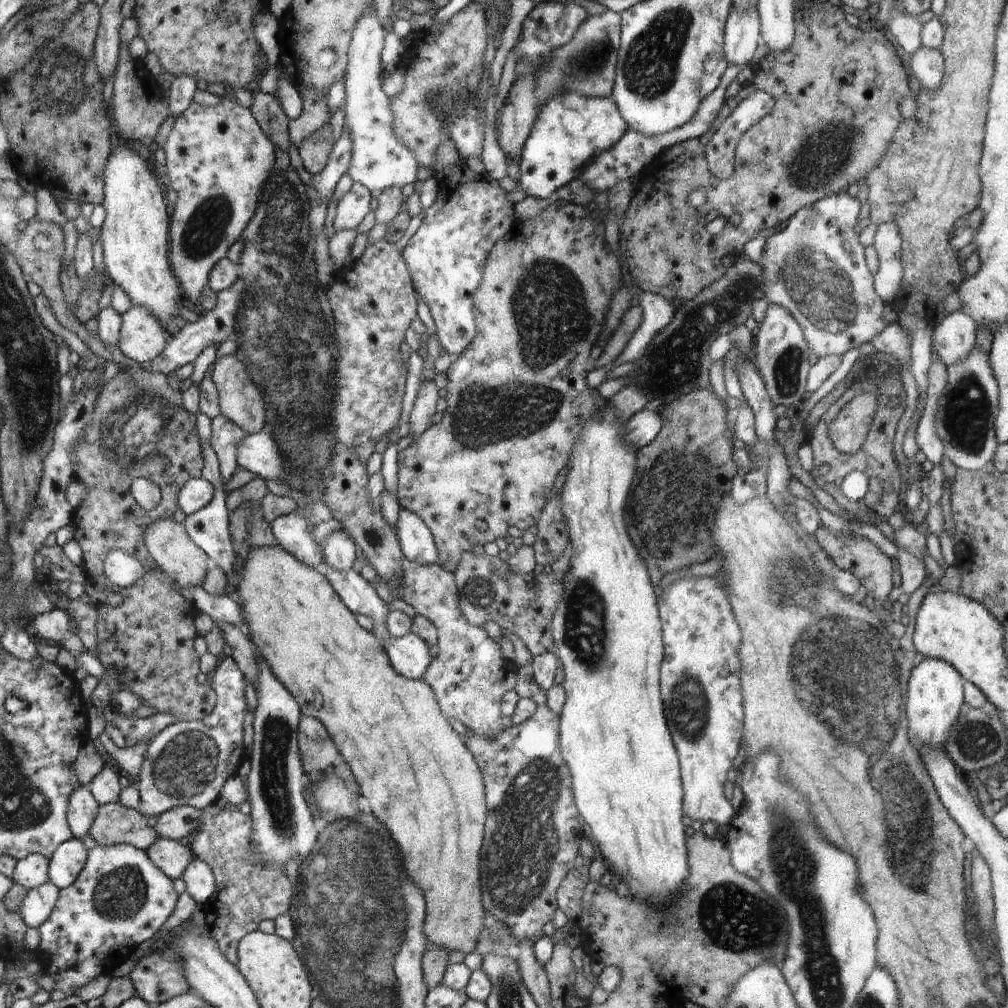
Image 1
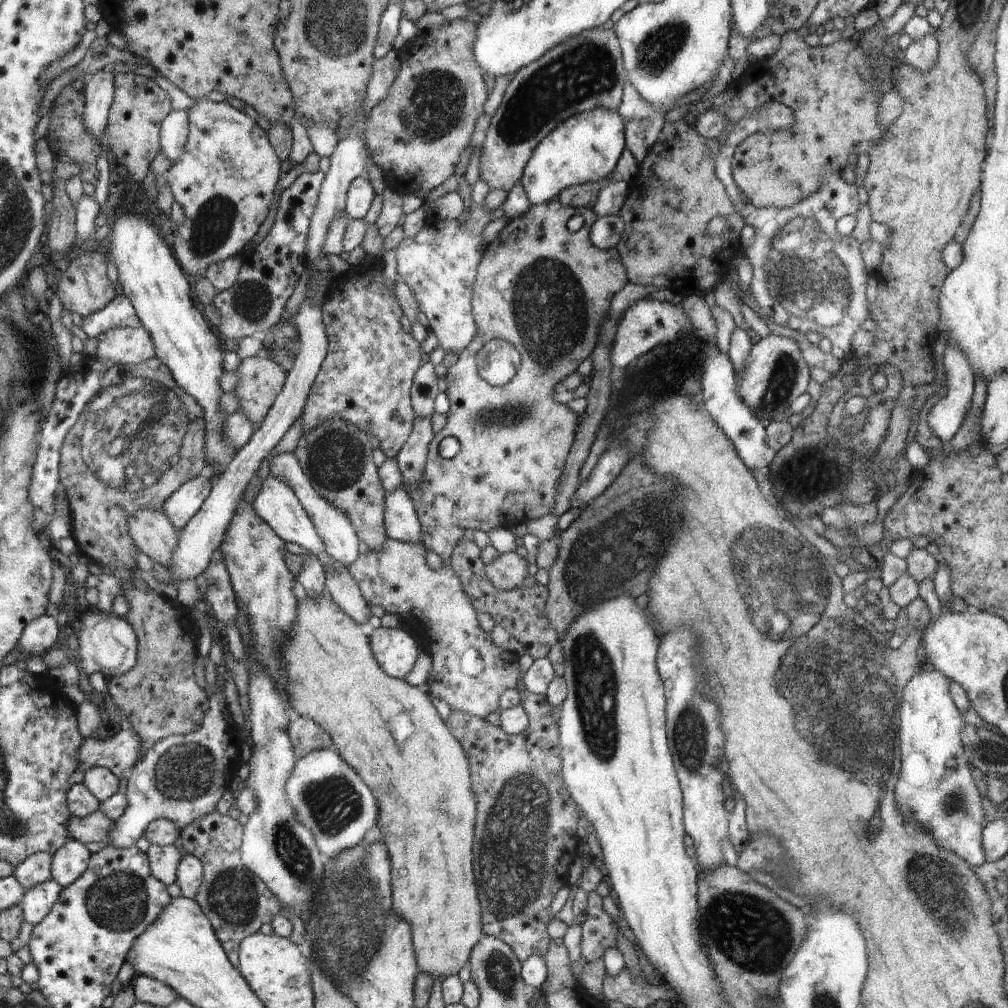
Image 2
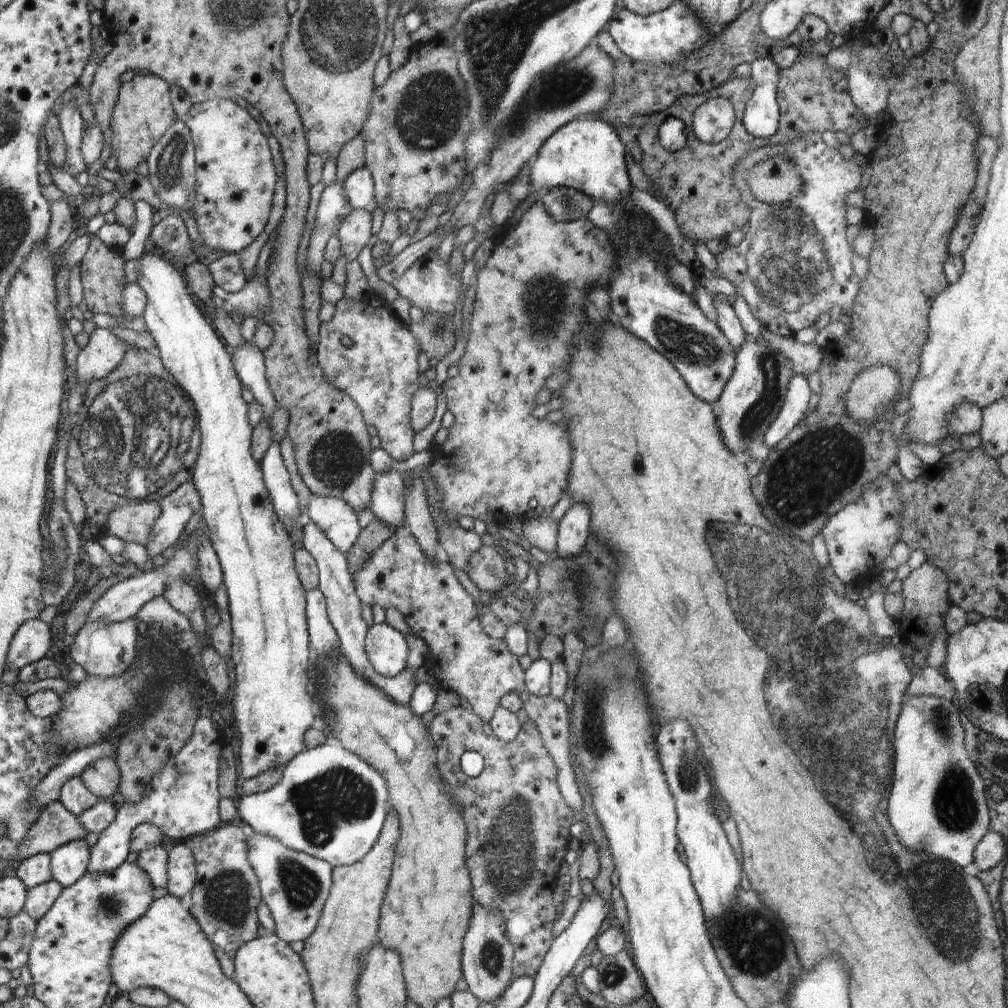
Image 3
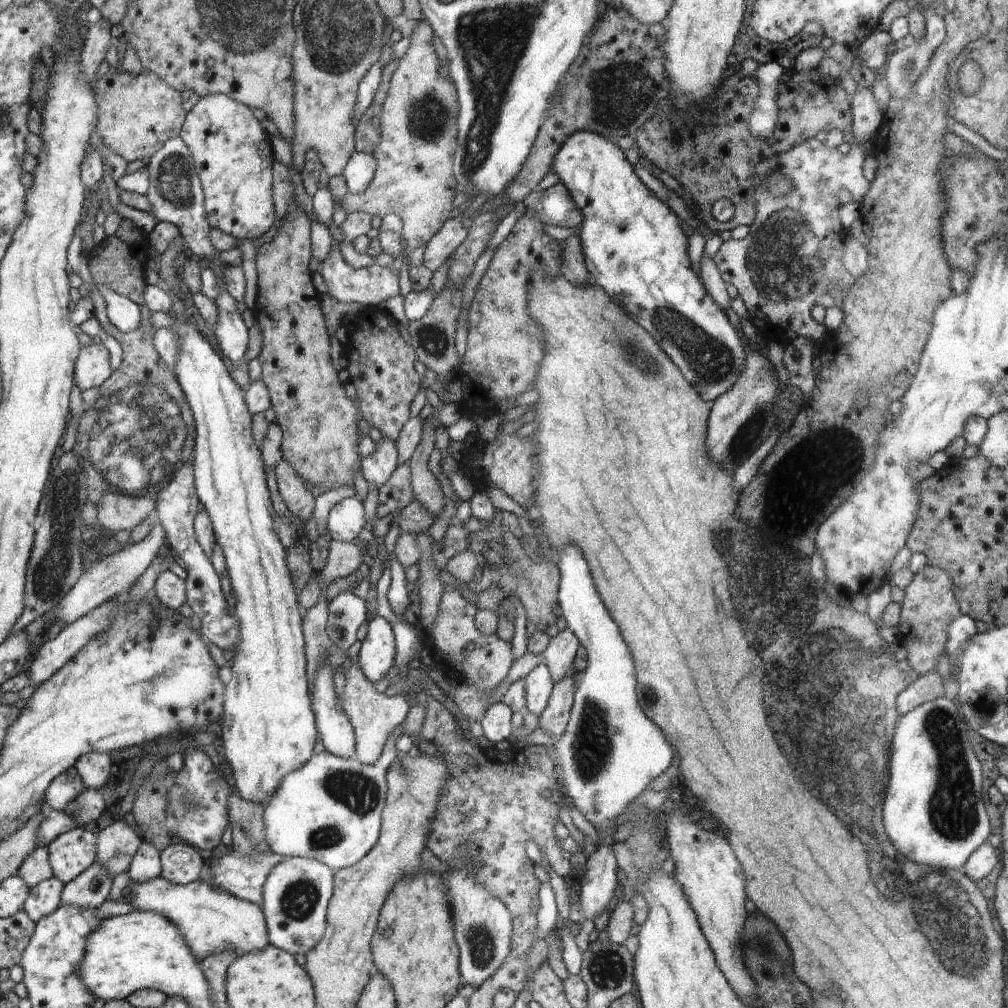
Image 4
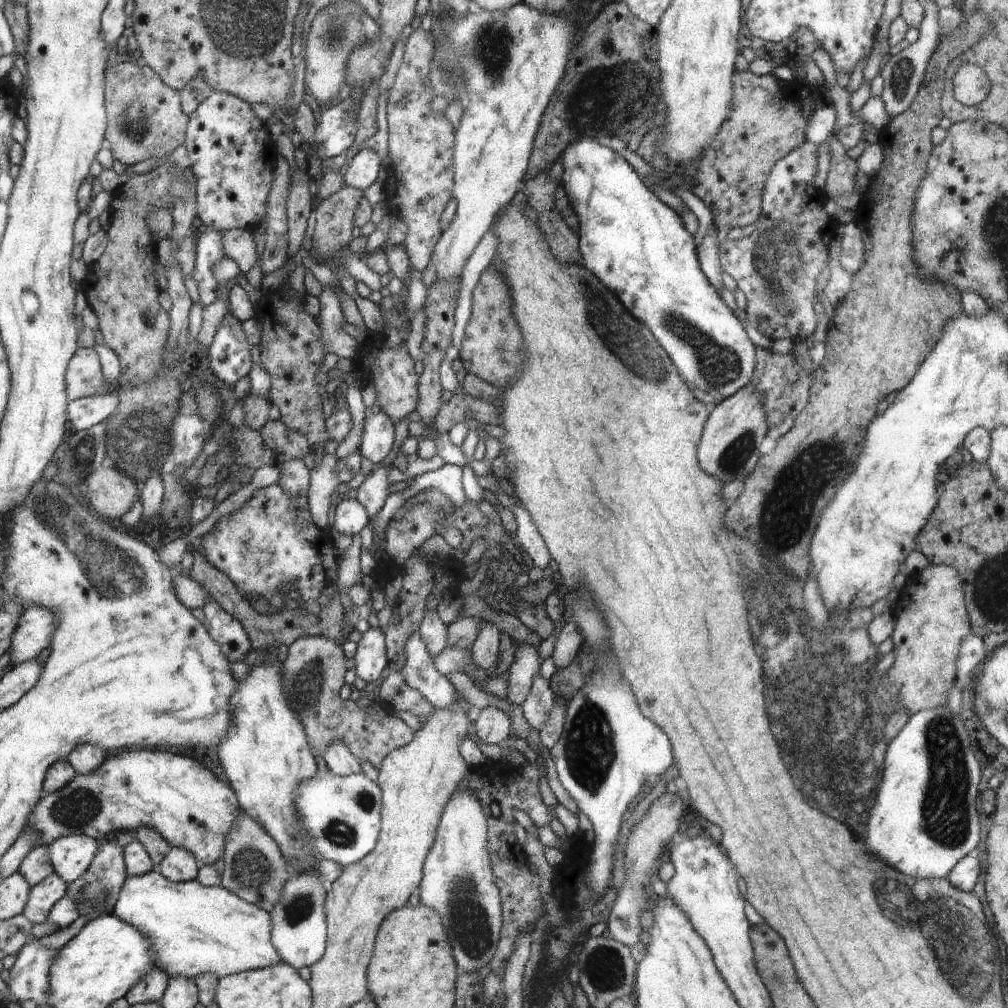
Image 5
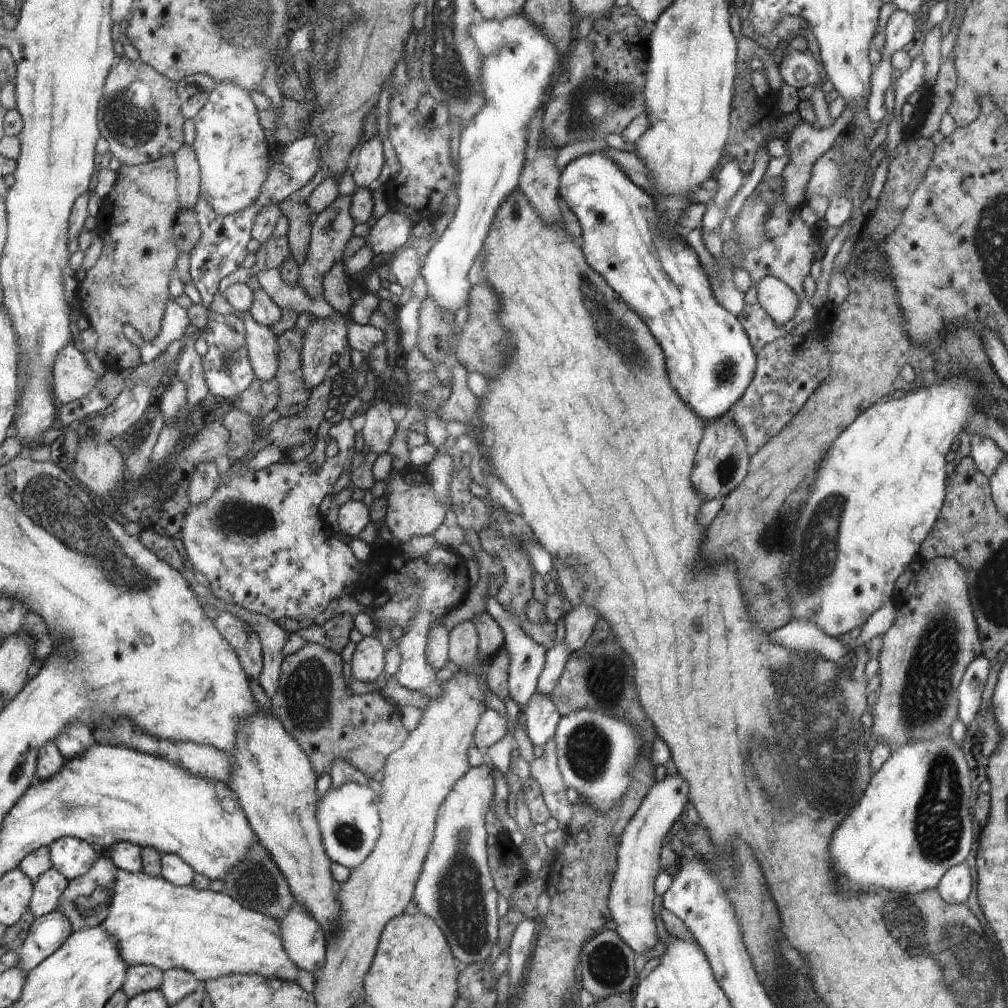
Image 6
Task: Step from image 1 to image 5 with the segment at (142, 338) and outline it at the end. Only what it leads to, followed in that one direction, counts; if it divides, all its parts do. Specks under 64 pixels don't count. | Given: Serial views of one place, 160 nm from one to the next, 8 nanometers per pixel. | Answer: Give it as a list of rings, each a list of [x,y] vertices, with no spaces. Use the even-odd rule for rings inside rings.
[[[80,347],[72,355],[66,372],[67,397],[70,400],[112,393],[122,387],[118,379],[109,386],[105,383],[98,355],[94,347]]]

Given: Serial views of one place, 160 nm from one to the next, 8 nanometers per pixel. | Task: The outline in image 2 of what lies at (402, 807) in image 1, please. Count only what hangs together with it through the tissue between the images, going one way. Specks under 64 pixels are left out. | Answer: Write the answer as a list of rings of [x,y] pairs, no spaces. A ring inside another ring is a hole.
[[[300,584],[295,585],[297,601],[299,602],[299,620],[295,626],[295,634],[283,645],[283,661],[287,668],[287,698],[291,701],[291,707],[304,718],[313,720],[319,724],[329,735],[333,742],[332,748],[340,753],[340,756],[347,761],[353,769],[359,772],[366,784],[380,802],[380,828],[384,838],[384,848],[388,848],[388,854],[392,856],[391,892],[394,894],[394,910],[411,926],[411,937],[414,941],[415,956],[418,958],[420,972],[431,976],[434,980],[444,980],[447,976],[458,974],[458,970],[468,962],[476,943],[481,939],[482,909],[479,903],[477,886],[473,871],[472,836],[474,836],[477,810],[476,799],[471,791],[470,765],[462,745],[455,739],[455,735],[447,728],[444,721],[436,712],[429,694],[422,692],[419,688],[408,684],[405,679],[397,679],[388,676],[380,668],[379,661],[371,649],[371,640],[366,638],[362,632],[362,626],[346,616],[338,605],[326,593],[321,599],[311,599],[306,596],[305,590]]]

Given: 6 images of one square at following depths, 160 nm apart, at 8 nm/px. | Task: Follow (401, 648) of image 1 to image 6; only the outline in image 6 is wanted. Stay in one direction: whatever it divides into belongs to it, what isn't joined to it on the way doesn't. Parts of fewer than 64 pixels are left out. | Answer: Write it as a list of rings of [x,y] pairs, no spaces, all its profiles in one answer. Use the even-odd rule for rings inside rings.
[[[372,635],[363,637],[350,662],[353,678],[368,683],[379,679],[384,668],[384,651],[378,639]]]

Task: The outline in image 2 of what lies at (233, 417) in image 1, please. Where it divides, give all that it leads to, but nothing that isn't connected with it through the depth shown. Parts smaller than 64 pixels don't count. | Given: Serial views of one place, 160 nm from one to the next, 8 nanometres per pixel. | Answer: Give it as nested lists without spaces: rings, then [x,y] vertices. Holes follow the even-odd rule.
[[[258,356],[246,357],[238,369],[240,383],[233,390],[247,419],[256,426],[268,414],[275,398],[280,394],[287,379],[287,372],[274,361]]]

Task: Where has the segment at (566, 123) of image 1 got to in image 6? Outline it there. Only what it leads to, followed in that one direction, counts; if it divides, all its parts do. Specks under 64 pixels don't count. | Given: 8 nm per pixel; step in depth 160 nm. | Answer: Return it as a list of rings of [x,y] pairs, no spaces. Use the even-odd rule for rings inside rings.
[[[595,152],[572,160],[564,168],[560,196],[577,216],[583,234],[587,263],[650,326],[667,357],[667,375],[680,398],[707,424],[728,416],[731,406],[742,398],[755,373],[757,356],[737,316],[720,306],[709,278],[702,272],[694,250],[684,238],[672,239],[657,216],[648,192],[635,185],[608,154]]]

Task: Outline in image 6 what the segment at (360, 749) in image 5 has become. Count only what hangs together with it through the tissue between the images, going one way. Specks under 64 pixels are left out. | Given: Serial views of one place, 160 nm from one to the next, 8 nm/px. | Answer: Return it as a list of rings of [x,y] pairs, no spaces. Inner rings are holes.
[[[307,642],[300,650],[283,657],[277,693],[270,698],[269,714],[277,717],[284,728],[303,747],[319,775],[330,773],[336,760],[342,759],[359,770],[368,780],[381,782],[385,778],[386,760],[407,740],[404,724],[400,726],[400,714],[394,703],[378,691],[368,695],[352,692],[352,684],[343,677],[343,660],[339,653],[320,643]]]

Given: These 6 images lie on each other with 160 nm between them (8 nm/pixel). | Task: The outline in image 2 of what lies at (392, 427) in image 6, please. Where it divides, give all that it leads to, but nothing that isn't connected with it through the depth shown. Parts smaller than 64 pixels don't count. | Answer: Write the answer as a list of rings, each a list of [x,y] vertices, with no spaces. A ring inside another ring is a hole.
[[[400,486],[387,494],[386,533],[391,539],[413,543],[421,542],[421,524],[412,497]]]

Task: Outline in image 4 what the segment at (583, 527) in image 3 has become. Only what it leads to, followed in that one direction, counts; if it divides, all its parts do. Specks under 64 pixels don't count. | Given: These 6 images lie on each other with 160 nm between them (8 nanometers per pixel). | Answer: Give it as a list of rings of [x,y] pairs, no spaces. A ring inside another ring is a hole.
[[[569,544],[553,558],[561,574],[557,606],[567,627],[586,648],[588,660],[573,694],[564,734],[554,741],[552,748],[544,748],[542,752],[547,752],[560,766],[568,800],[593,824],[602,838],[600,846],[585,863],[579,898],[582,917],[594,920],[612,900],[616,888],[616,858],[612,852],[616,818],[646,790],[650,780],[654,780],[652,776],[660,776],[670,768],[674,747],[642,709],[629,648],[594,588],[582,552]]]

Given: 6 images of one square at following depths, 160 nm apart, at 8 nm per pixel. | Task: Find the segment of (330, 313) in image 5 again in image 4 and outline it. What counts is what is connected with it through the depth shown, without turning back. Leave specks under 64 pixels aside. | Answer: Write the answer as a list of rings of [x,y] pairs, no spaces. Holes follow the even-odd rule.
[[[334,234],[334,246],[327,259],[319,264],[319,272],[327,283],[327,298],[331,300],[344,301],[349,304],[359,302],[362,305],[381,305],[387,298],[400,292],[400,280],[396,272],[390,267],[369,265],[363,269],[354,269],[348,265],[340,253],[340,243],[337,234]]]

